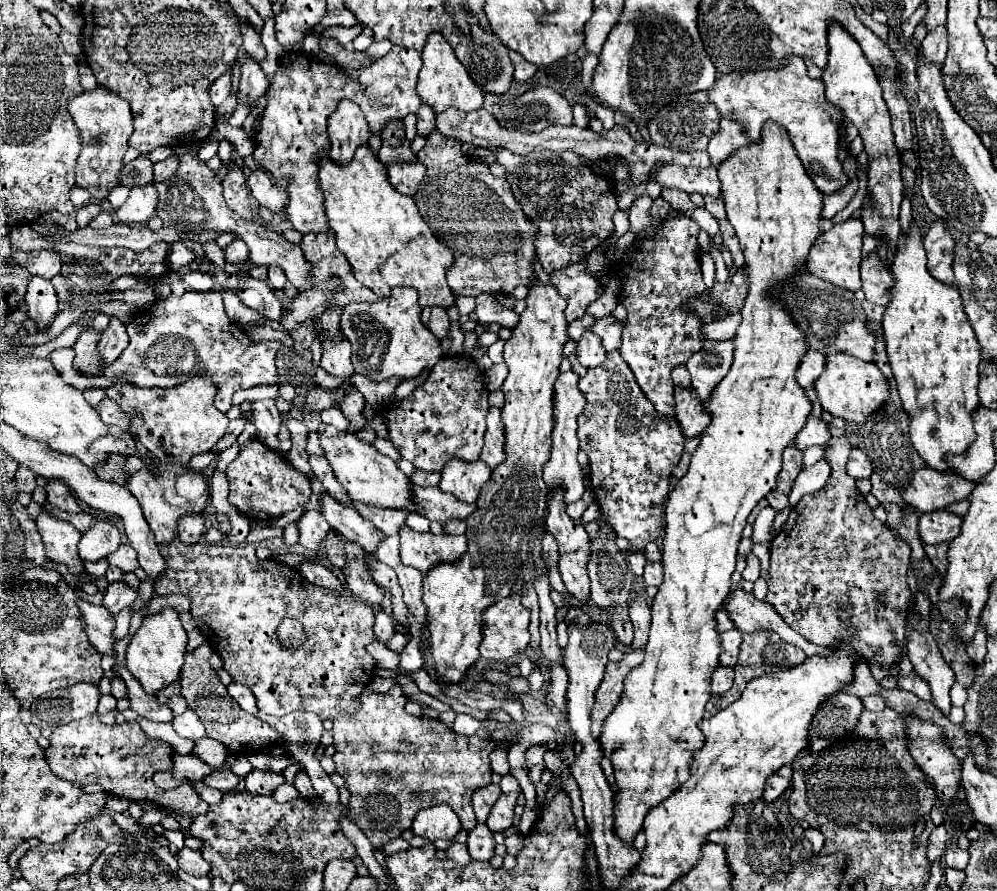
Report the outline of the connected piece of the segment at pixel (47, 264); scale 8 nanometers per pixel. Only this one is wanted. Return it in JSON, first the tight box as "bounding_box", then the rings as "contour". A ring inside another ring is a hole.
{"bounding_box":[13,249,61,279],"contour":[[[49,249],[41,251],[13,251],[13,261],[29,269],[33,275],[41,275],[43,279],[51,279],[61,271],[61,255]]]}

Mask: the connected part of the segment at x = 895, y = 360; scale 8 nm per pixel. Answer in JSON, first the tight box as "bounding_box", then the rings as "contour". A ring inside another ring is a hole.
{"bounding_box":[877,221,981,471],"contour":[[[911,221],[909,231],[899,235],[891,261],[887,259],[887,251],[887,241],[881,239],[877,255],[893,277],[881,327],[903,409],[911,415],[911,443],[917,453],[927,459],[929,467],[951,471],[943,461],[945,453],[963,453],[967,445],[975,441],[971,413],[979,405],[977,383],[981,347],[963,313],[959,289],[931,277],[919,225]],[[911,381],[915,389],[913,395],[907,395],[905,383]]]}

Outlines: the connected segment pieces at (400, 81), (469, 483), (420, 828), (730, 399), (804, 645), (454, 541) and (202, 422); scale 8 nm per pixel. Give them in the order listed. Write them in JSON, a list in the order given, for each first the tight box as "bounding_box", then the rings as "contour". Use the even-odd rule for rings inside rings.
[{"bounding_box":[253,45,421,235],"contour":[[[395,45],[385,57],[377,59],[371,67],[357,71],[327,65],[317,57],[303,53],[287,53],[281,57],[279,69],[271,79],[269,101],[261,117],[261,129],[255,137],[257,149],[253,157],[273,179],[285,175],[291,177],[285,213],[297,231],[307,235],[329,229],[323,199],[317,199],[323,197],[317,181],[317,161],[327,155],[327,117],[331,115],[331,109],[335,109],[335,103],[343,97],[355,101],[365,113],[369,127],[381,131],[389,119],[403,119],[405,115],[419,111],[421,97],[415,91],[419,69],[421,53],[399,45]]]},{"bounding_box":[439,459,491,503],"contour":[[[451,459],[441,471],[439,489],[455,495],[459,501],[475,503],[481,487],[491,479],[491,469],[485,461],[463,461]]]},{"bounding_box":[411,805,461,841],"contour":[[[433,805],[417,813],[411,829],[415,835],[429,841],[453,839],[461,831],[461,821],[449,805]]]},{"bounding_box":[599,123,823,843],"contour":[[[767,123],[763,127],[763,133],[761,133],[761,143],[751,143],[749,147],[743,147],[739,149],[737,153],[733,153],[721,167],[719,167],[719,181],[721,181],[721,197],[725,201],[725,211],[727,211],[727,221],[733,225],[737,237],[739,237],[739,243],[741,243],[741,251],[745,255],[745,265],[747,265],[747,271],[749,271],[749,295],[745,299],[745,305],[741,309],[741,315],[743,315],[743,321],[737,329],[737,335],[733,339],[735,343],[735,351],[733,351],[733,365],[727,373],[727,377],[715,387],[715,393],[711,393],[711,401],[703,403],[707,407],[707,411],[711,413],[713,421],[711,425],[703,431],[701,435],[701,443],[697,447],[697,451],[693,453],[691,457],[691,467],[687,471],[685,477],[679,479],[679,483],[675,485],[675,489],[669,493],[669,499],[667,499],[667,507],[665,507],[665,537],[663,537],[663,567],[665,567],[665,581],[659,585],[659,593],[655,595],[653,599],[653,615],[651,615],[651,629],[649,629],[649,641],[645,645],[645,661],[637,667],[631,669],[631,673],[627,675],[627,681],[625,681],[625,693],[623,693],[623,699],[619,701],[619,705],[615,707],[615,711],[607,717],[607,723],[603,725],[603,733],[599,737],[601,741],[601,747],[603,747],[603,753],[605,757],[611,759],[613,767],[615,767],[615,779],[617,779],[617,797],[615,797],[615,831],[619,833],[619,837],[623,837],[627,843],[633,841],[635,833],[641,829],[643,825],[643,819],[647,815],[647,811],[655,805],[659,805],[663,799],[667,799],[673,791],[677,791],[687,779],[689,779],[689,767],[693,763],[693,755],[695,751],[701,749],[703,745],[703,733],[699,729],[699,723],[705,715],[705,703],[709,701],[711,697],[711,673],[715,671],[715,667],[719,665],[719,653],[721,653],[721,645],[719,645],[719,631],[717,631],[717,619],[715,619],[715,613],[719,611],[719,607],[725,603],[725,599],[729,597],[731,593],[731,575],[735,571],[735,557],[737,557],[737,545],[741,541],[741,533],[743,533],[743,527],[747,525],[747,517],[749,513],[753,511],[753,507],[763,499],[767,497],[773,489],[775,489],[775,481],[777,481],[777,475],[781,471],[781,455],[783,455],[783,449],[797,437],[797,433],[803,429],[805,425],[805,419],[807,415],[811,413],[811,401],[809,397],[805,395],[805,391],[801,389],[801,385],[797,383],[795,379],[795,373],[801,365],[801,359],[803,355],[807,353],[809,345],[807,345],[807,335],[803,329],[799,329],[799,325],[795,323],[795,319],[791,317],[791,313],[787,313],[787,307],[779,301],[779,297],[775,297],[775,291],[785,285],[785,283],[791,283],[791,279],[799,277],[801,271],[805,269],[805,263],[807,263],[807,257],[809,257],[809,249],[811,245],[815,243],[815,239],[821,235],[819,231],[819,221],[823,219],[821,217],[821,211],[823,211],[823,193],[819,193],[819,189],[815,187],[815,183],[811,183],[811,177],[807,175],[805,167],[801,165],[801,159],[799,155],[795,153],[785,129],[781,129],[779,125],[773,125]]]},{"bounding_box":[727,589,833,657],"contour":[[[735,589],[731,597],[727,599],[727,611],[735,623],[735,627],[743,633],[755,633],[755,631],[773,631],[777,633],[783,641],[801,647],[807,655],[821,655],[821,657],[831,657],[833,649],[831,647],[815,647],[807,643],[797,631],[793,631],[783,617],[779,617],[777,609],[767,603],[759,601],[755,597],[747,597],[743,589]]]},{"bounding_box":[399,525,467,573],"contour":[[[403,525],[399,537],[403,565],[415,567],[421,573],[427,573],[437,563],[455,561],[467,551],[465,535],[433,535],[431,531],[417,533],[411,527]]]},{"bounding_box":[107,377,229,465],"contour":[[[195,377],[187,383],[175,385],[171,389],[145,389],[135,387],[131,383],[117,383],[107,389],[107,397],[117,401],[125,413],[141,411],[145,425],[139,429],[139,441],[147,447],[153,459],[171,463],[171,465],[187,465],[191,457],[205,453],[215,447],[215,443],[227,433],[229,419],[225,413],[213,407],[215,385],[207,381],[207,377]]]}]

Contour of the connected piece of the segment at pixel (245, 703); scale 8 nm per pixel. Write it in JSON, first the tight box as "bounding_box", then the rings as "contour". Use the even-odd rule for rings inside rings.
{"bounding_box":[227,683,257,713],"contour":[[[229,683],[227,685],[227,691],[229,691],[229,695],[241,705],[241,709],[245,709],[247,713],[257,713],[257,705],[255,705],[255,695],[245,687],[245,685],[241,685],[241,683]]]}

